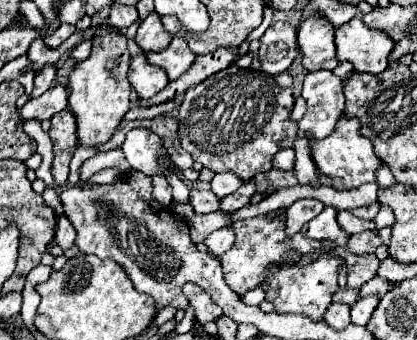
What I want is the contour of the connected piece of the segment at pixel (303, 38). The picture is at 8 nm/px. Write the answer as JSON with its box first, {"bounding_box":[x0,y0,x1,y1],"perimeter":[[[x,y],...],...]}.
{"bounding_box":[297,16,339,72],"perimeter":[[[311,16],[299,26],[297,40],[303,56],[301,62],[307,72],[315,72],[321,68],[333,70],[339,64],[335,56],[333,32],[335,28],[321,16]]]}

